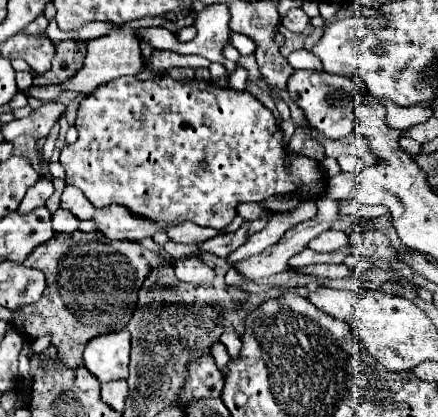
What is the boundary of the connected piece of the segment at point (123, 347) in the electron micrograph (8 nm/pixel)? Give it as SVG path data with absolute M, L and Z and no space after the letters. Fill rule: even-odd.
M112 332L104 336L96 336L86 344L84 350L84 366L86 370L100 380L100 384L112 380L128 378L128 362L130 362L130 332Z

